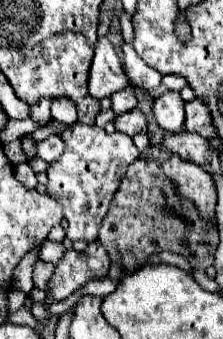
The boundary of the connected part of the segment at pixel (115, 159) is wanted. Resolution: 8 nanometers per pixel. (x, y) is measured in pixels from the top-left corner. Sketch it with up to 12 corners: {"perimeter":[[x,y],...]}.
{"perimeter":[[74,123],[48,169],[70,241],[96,241],[140,151]]}

